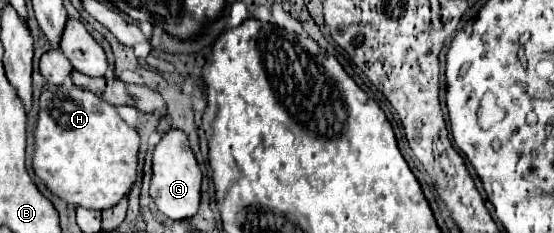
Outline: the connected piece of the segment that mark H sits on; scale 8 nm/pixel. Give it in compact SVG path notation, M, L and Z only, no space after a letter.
M62 83L58 87L46 85L44 91L40 93L40 111L34 129L32 167L36 177L62 201L98 211L114 207L132 189L132 183L136 179L138 147L140 147L138 133L120 119L116 107L112 107L104 99L98 99L98 95L74 83Z

